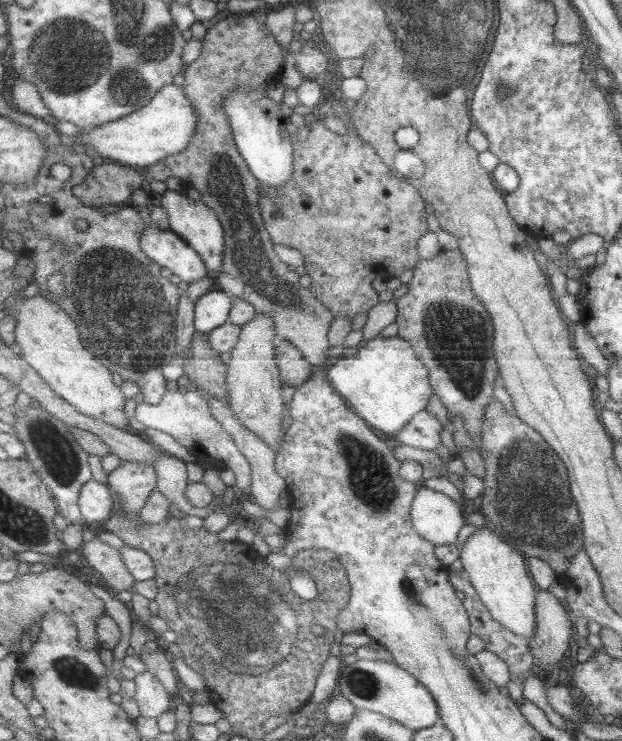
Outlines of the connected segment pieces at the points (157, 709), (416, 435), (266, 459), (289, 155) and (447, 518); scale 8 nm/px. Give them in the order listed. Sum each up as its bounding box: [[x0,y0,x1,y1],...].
[[135,670,171,719],[394,410,443,450],[189,384,289,510],[225,88,295,188],[412,486,465,546]]

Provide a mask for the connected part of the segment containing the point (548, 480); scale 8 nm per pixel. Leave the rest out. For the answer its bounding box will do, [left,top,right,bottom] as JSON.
[479,397,583,576]

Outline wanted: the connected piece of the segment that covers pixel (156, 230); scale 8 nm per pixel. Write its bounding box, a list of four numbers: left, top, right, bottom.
[142,224,211,282]

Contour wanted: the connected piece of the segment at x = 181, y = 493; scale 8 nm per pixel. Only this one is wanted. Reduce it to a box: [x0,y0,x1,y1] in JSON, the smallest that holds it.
[155,451,210,518]

